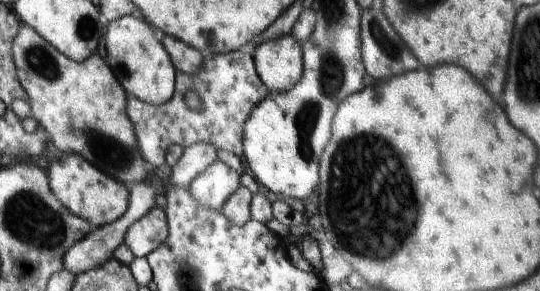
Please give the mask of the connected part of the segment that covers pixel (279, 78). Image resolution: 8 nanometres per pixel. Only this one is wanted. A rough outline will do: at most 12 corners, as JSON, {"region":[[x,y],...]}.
{"region":[[293,35],[261,43],[251,57],[271,93],[289,91],[303,75]]}

